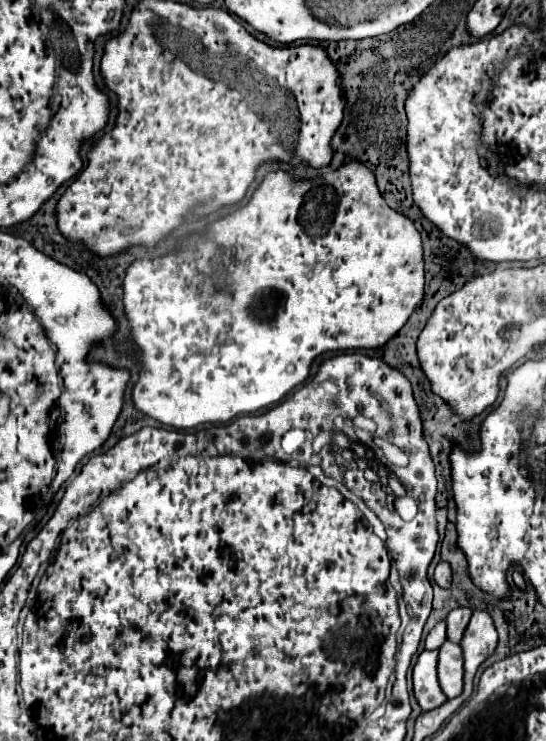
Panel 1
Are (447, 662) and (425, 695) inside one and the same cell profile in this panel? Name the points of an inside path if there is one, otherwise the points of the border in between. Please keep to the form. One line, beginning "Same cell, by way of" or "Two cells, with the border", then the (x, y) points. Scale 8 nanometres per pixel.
Two cells, with the border (439, 650), (437, 676), (438, 681), (440, 682), (440, 687), (442, 688), (442, 691), (444, 692), (444, 695), (446, 695), (447, 699)

